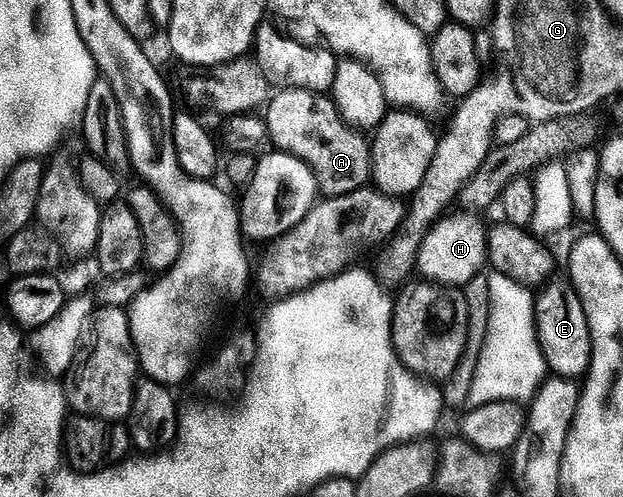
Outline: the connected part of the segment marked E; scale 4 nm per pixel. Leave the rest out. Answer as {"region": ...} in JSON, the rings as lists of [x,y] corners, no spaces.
{"region":[[[565,278],[555,279],[550,279],[535,296],[538,342],[541,343],[548,371],[554,377],[581,378],[588,373],[589,364],[593,360],[593,343],[587,314],[572,283]]]}

